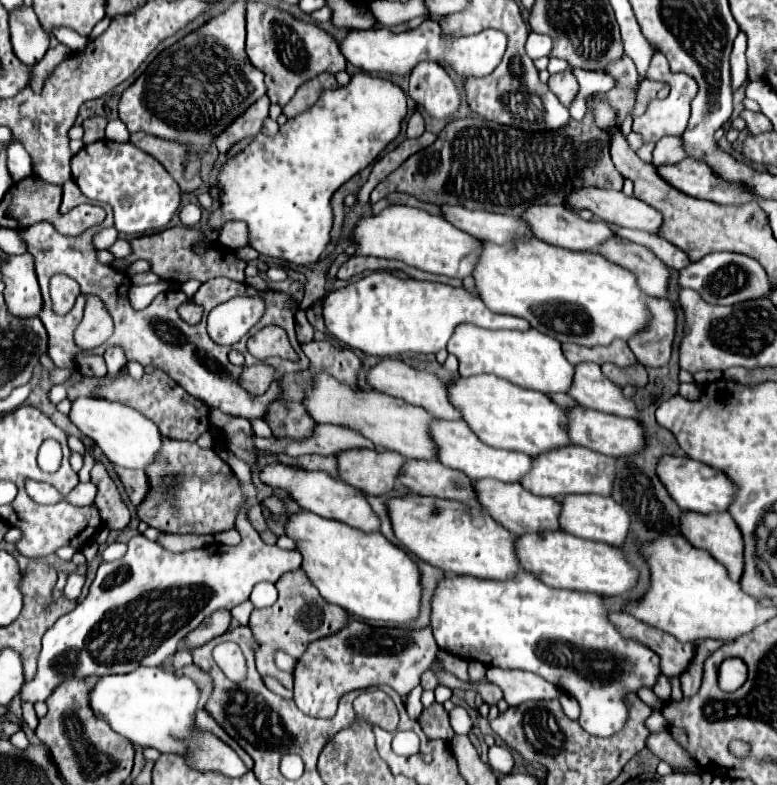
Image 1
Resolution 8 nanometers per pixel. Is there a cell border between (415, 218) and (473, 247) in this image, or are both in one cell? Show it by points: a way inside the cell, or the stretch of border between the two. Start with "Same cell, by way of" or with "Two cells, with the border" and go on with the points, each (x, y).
Same cell, by way of (442, 242)

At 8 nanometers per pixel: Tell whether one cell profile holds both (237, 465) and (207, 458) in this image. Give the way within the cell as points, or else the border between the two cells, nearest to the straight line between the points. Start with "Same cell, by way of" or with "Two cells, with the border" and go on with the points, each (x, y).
Two cells, with the border (217, 450), (217, 455), (231, 466), (233, 473), (239, 479), (240, 492), (242, 492), (244, 497), (242, 508), (238, 510), (236, 516), (235, 528)

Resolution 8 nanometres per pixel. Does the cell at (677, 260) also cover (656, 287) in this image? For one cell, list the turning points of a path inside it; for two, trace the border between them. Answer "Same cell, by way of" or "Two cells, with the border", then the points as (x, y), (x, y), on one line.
Two cells, with the border (614, 234), (622, 237), (624, 240), (648, 247), (670, 268)

